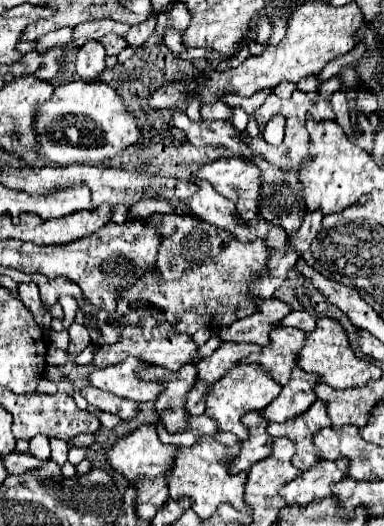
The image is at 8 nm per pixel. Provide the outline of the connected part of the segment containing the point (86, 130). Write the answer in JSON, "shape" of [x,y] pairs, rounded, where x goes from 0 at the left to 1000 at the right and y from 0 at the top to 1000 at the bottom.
{"shape":[[[219,152],[151,163],[141,186],[99,205],[99,232],[89,243],[109,278],[109,297],[156,316],[193,312],[193,281],[266,281],[271,300],[292,300],[365,262],[354,221],[328,205],[318,183],[281,160]]]}

